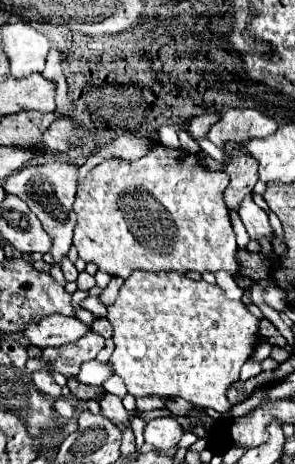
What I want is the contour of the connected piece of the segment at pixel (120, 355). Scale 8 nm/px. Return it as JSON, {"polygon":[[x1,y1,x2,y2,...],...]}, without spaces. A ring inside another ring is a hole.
{"polygon":[[136,271,122,285,116,301,108,305,106,319,114,327,116,349,110,363,134,397,158,395,158,397,182,397,194,405,210,407,218,413,228,413,232,405,228,403,226,391,238,381,242,365,252,357,256,345,260,343,258,325,260,319,254,317,242,301,230,301,224,297,220,285,210,285,204,279,190,279,176,271]]}

